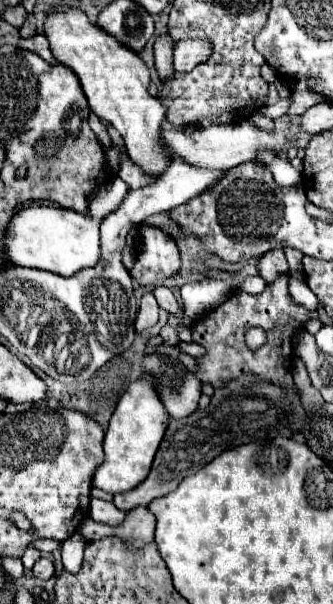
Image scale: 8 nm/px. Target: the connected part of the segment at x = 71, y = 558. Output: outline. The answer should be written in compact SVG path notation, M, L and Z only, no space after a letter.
M72 534L66 542L62 542L62 564L66 571L72 574L79 572L84 555L84 538L80 534Z

